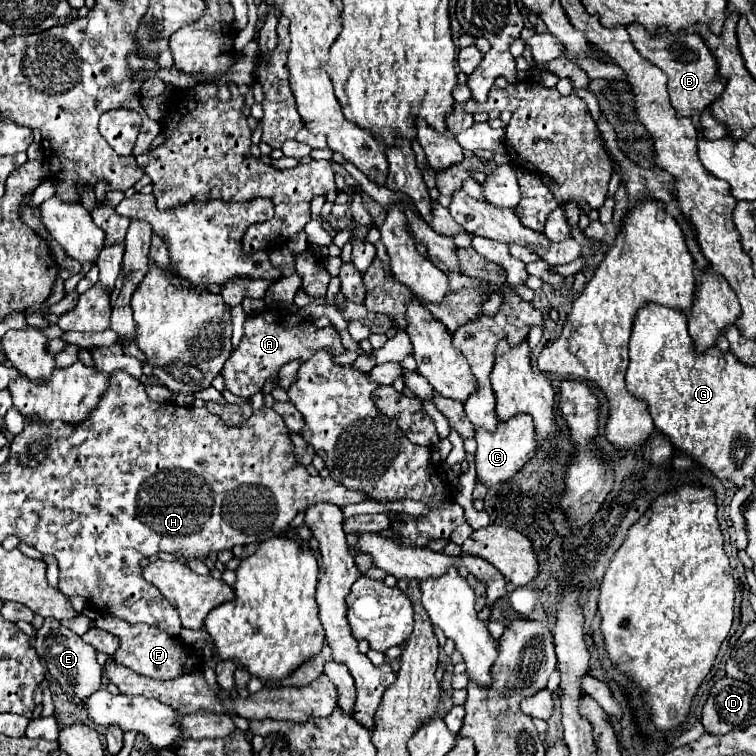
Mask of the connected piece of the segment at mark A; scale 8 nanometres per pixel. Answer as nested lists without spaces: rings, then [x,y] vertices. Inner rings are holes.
[[[261,314],[248,317],[244,323],[244,334],[240,344],[233,350],[229,360],[225,362],[225,388],[241,398],[251,398],[253,394],[261,392],[265,380],[279,372],[279,368],[291,360],[309,360],[319,348],[329,348],[333,354],[345,352],[341,338],[333,326],[317,330],[309,322],[299,322],[295,328],[285,328],[285,320],[279,318],[277,322],[265,322]]]

